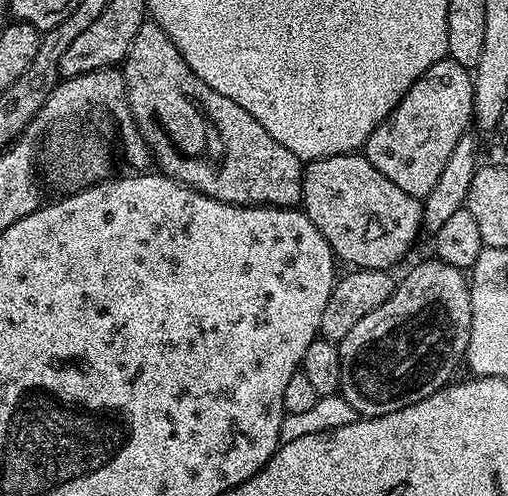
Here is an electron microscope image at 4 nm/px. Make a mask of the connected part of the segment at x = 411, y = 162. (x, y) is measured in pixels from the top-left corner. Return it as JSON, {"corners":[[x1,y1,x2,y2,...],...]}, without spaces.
{"corners":[[449,56,436,60,408,88,400,104,368,136,364,156,377,170,384,172,396,188,419,200,436,188,452,148,460,136,471,129,474,116,474,80,471,71]]}

